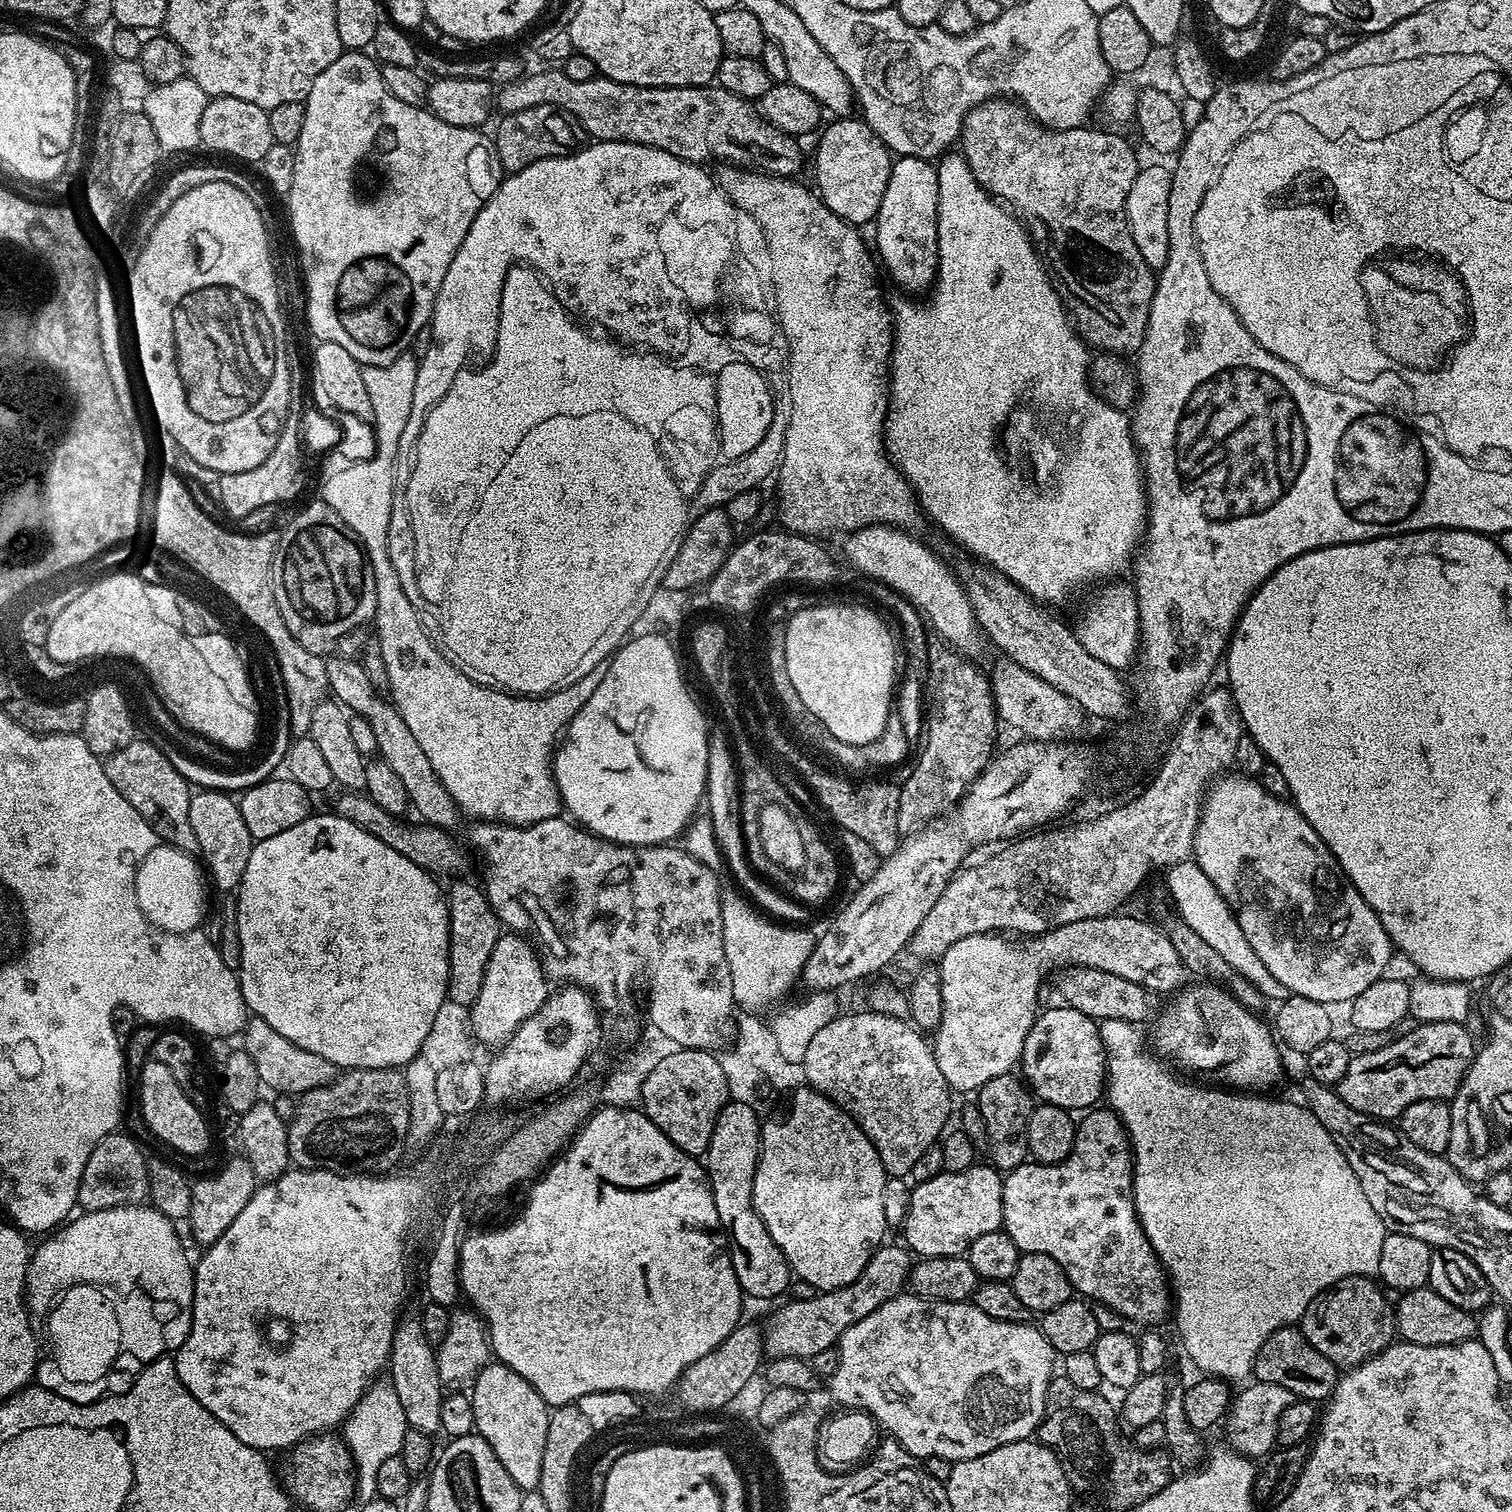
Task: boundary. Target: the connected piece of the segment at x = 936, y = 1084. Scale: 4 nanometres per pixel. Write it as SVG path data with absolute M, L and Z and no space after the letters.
M871 1010L863 1011L852 1012L849 1016L837 1014L814 1035L802 1063L806 1084L815 1092L831 1098L838 1107L856 1119L878 1150L878 1158L889 1177L904 1178L911 1173L914 1162L918 1162L918 1158L922 1158L922 1154L926 1154L926 1150L945 1135L949 1127L948 1115L952 1112L953 1093L942 1070L938 1070L931 1043L923 1040L925 1037L921 1029L907 1019L899 1020Z

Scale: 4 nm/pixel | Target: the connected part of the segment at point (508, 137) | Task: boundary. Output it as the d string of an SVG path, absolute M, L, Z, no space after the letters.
M539 104L510 112L503 119L500 129L494 132L494 143L500 167L505 173L521 172L526 166L546 158L567 156L577 147L576 136L572 132L581 131L580 123L573 120L569 112L553 104Z

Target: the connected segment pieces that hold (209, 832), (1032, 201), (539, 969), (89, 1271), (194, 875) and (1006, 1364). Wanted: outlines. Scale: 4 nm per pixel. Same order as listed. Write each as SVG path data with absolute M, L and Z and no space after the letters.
M200 790L190 802L190 827L198 838L199 855L204 856L203 867L224 894L232 894L239 889L254 843L250 830L246 830L246 821L242 819L239 803L232 799L223 790Z
M997 98L982 102L977 108L968 111L968 117L964 120L964 129L960 132L958 141L959 151L964 161L970 166L974 178L997 201L1003 202L1014 213L1017 220L1028 229L1028 235L1032 237L1037 252L1040 253L1058 291L1064 307L1067 308L1069 317L1084 343L1100 352L1113 354L1135 353L1140 347L1146 334L1146 326L1150 318L1150 302L1154 298L1157 273L1150 266L1146 266L1146 258L1142 258L1138 246L1134 246L1134 238L1130 238L1130 226L1126 222L1126 194L1130 194L1130 186L1142 167L1141 161L1136 161L1136 152L1116 132L1103 132L1100 128L1085 126L1071 128L1057 132L1054 128L1045 128L1037 122L1032 113L1023 104L1011 98Z
M505 931L494 946L494 954L490 954L490 962L486 966L486 978L482 978L482 990L470 1006L472 1012L470 1031L481 1045L482 1043L496 1044L495 1046L507 1044L522 1026L522 1022L536 1015L549 998L549 977L544 971L541 957L533 941L529 940L523 940L522 937Z
M141 1202L78 1216L41 1239L44 1241L37 1248L35 1245L28 1262L26 1303L29 1313L46 1311L52 1299L59 1292L63 1293L74 1278L133 1280L156 1297L176 1296L178 1302L184 1300L182 1296L188 1292L194 1292L193 1261L188 1261L184 1253L184 1244L176 1233L177 1225L157 1208Z
M157 844L136 868L135 896L140 912L147 918L148 923L155 925L159 931L195 931L201 925L199 923L206 910L202 878L204 879L204 874L195 857L172 845Z
M901 1294L893 1300L888 1300L874 1314L866 1314L862 1322L854 1322L846 1334L842 1334L838 1345L839 1356L837 1369L830 1377L832 1383L832 1396L840 1403L840 1406L859 1406L868 1412L876 1420L881 1429L884 1428L889 1437L897 1440L911 1456L921 1461L931 1456L946 1458L950 1461L969 1460L978 1458L982 1454L990 1454L1003 1444L1027 1440L1040 1427L1040 1420L1044 1416L1044 1403L1048 1393L1048 1384L1054 1378L1052 1363L1057 1363L1058 1353L1046 1342L1046 1338L1040 1333L1035 1323L1025 1322L998 1322L998 1318L990 1318L990 1314L982 1314L982 1310L975 1308L970 1302L958 1300L929 1300L926 1296L915 1294Z

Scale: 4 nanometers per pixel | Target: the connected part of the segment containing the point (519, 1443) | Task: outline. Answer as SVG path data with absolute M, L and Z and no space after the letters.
M489 1362L478 1374L470 1389L474 1410L475 1431L487 1442L490 1450L498 1454L498 1462L506 1469L506 1474L514 1478L521 1490L539 1489L544 1479L542 1458L547 1456L546 1430L550 1406L534 1390L526 1378L522 1378L505 1364Z

